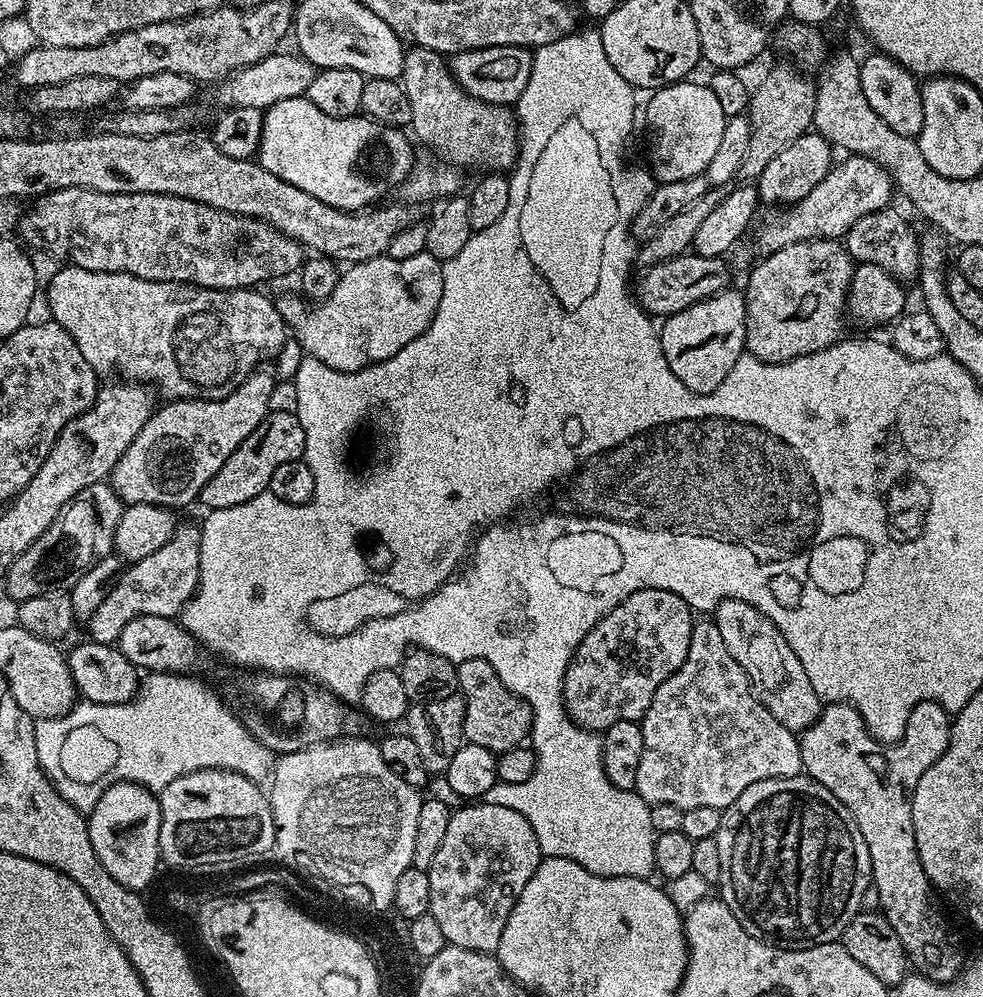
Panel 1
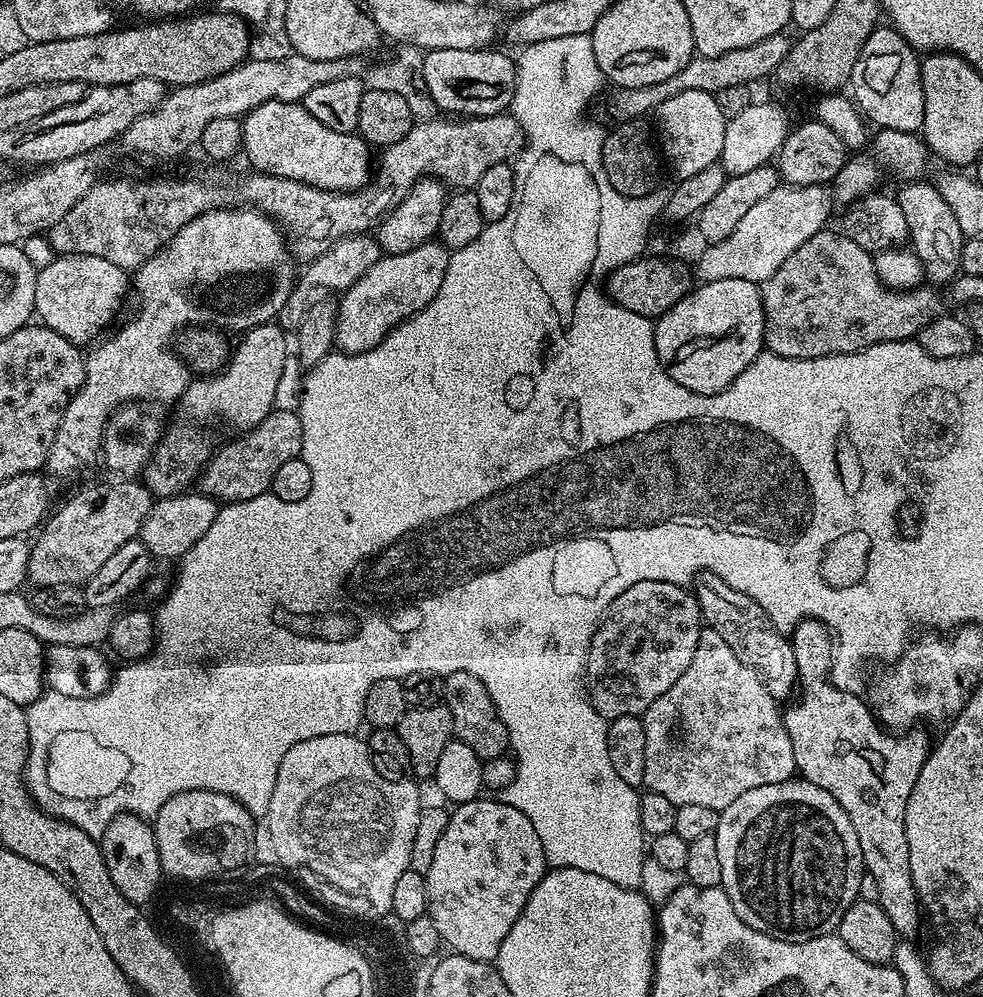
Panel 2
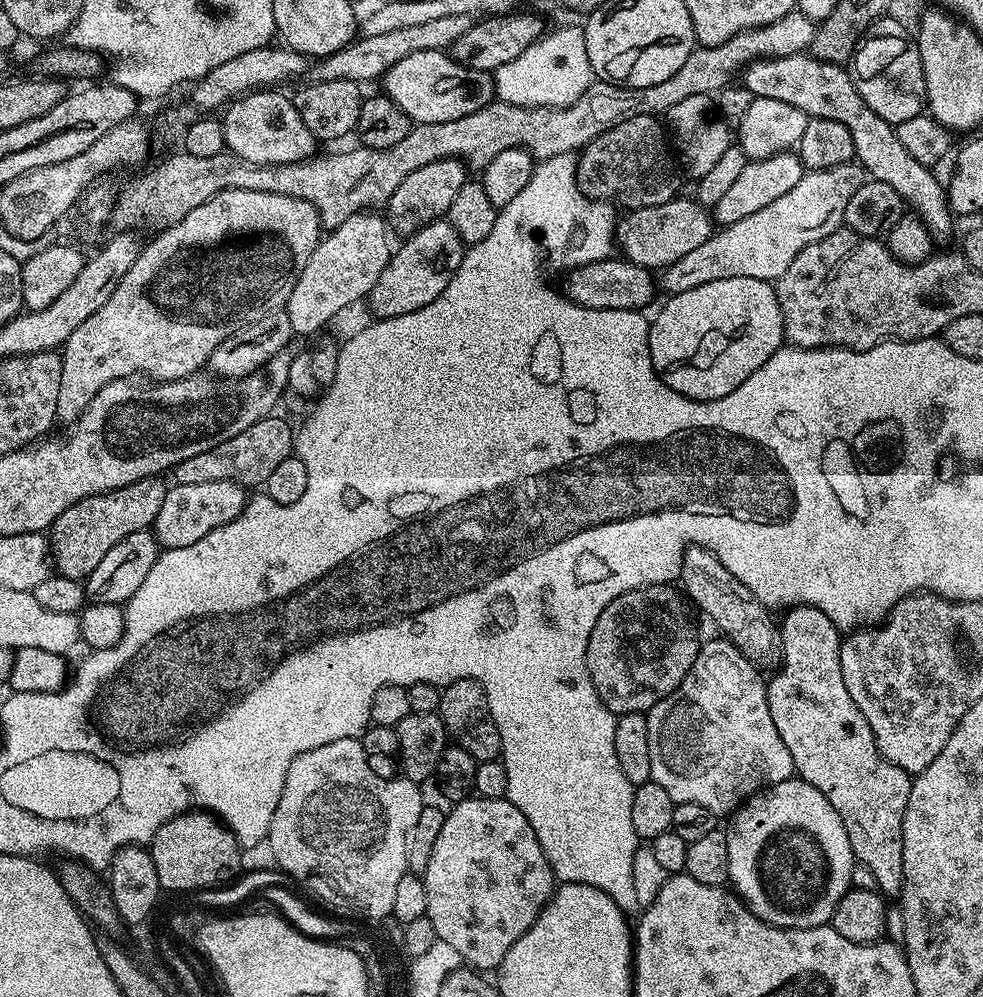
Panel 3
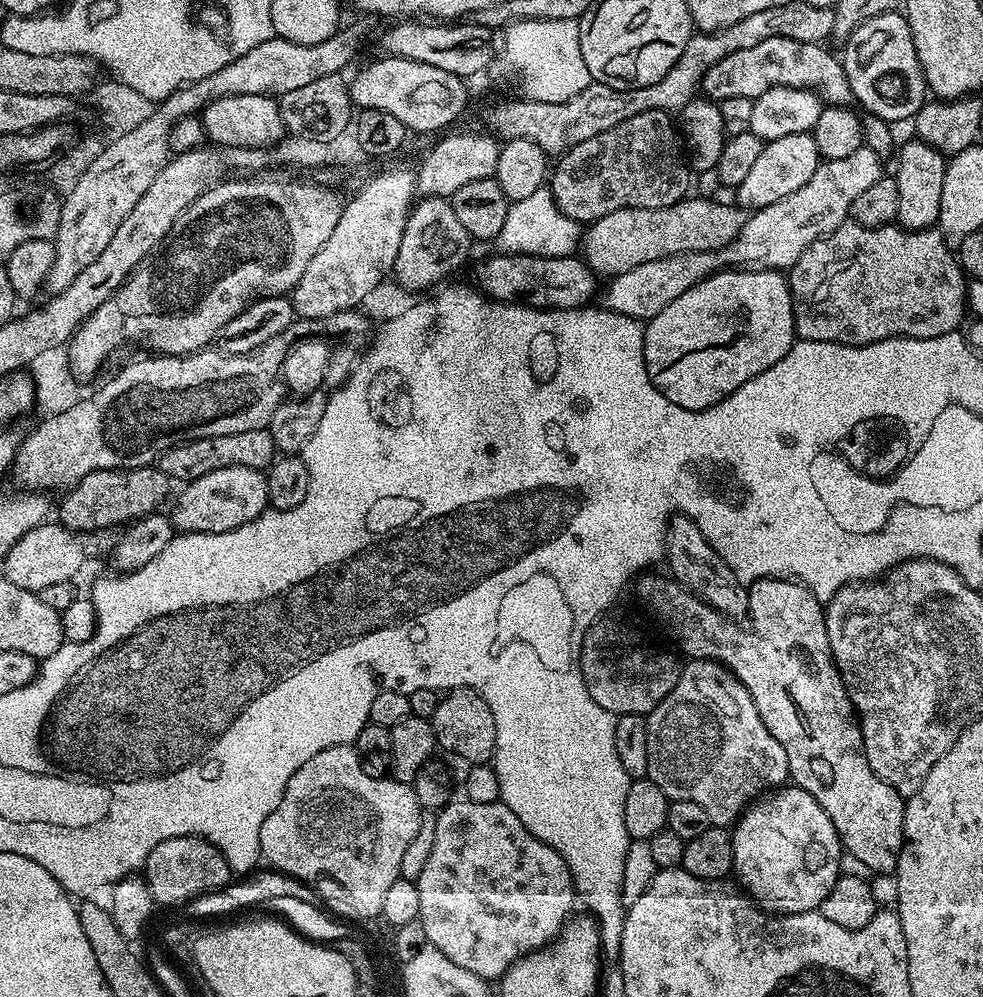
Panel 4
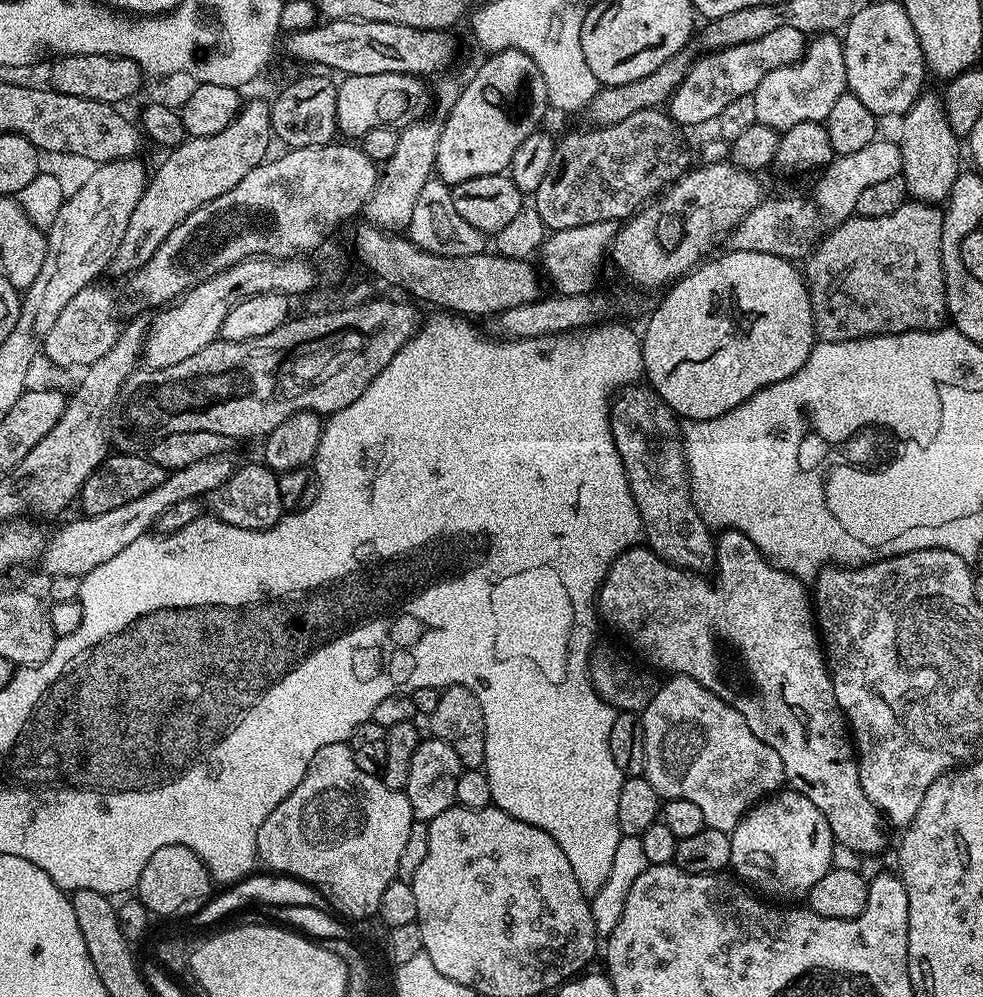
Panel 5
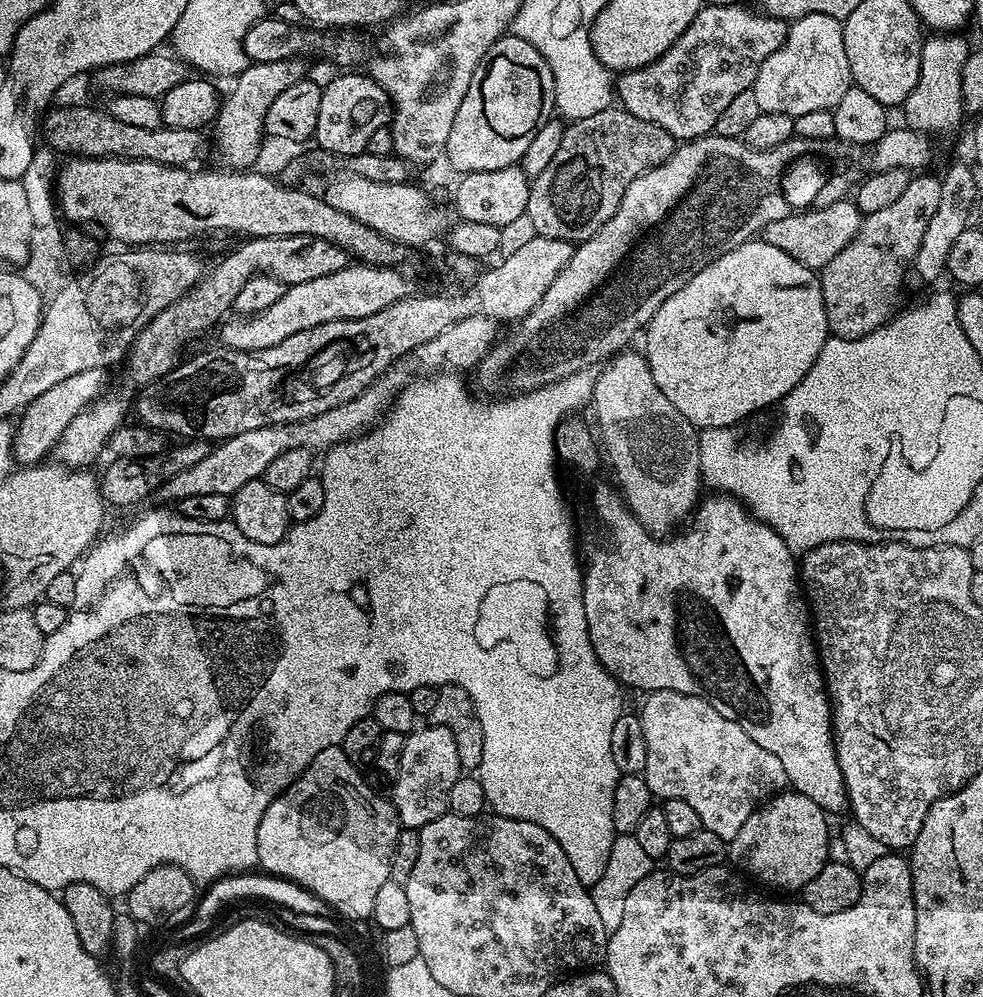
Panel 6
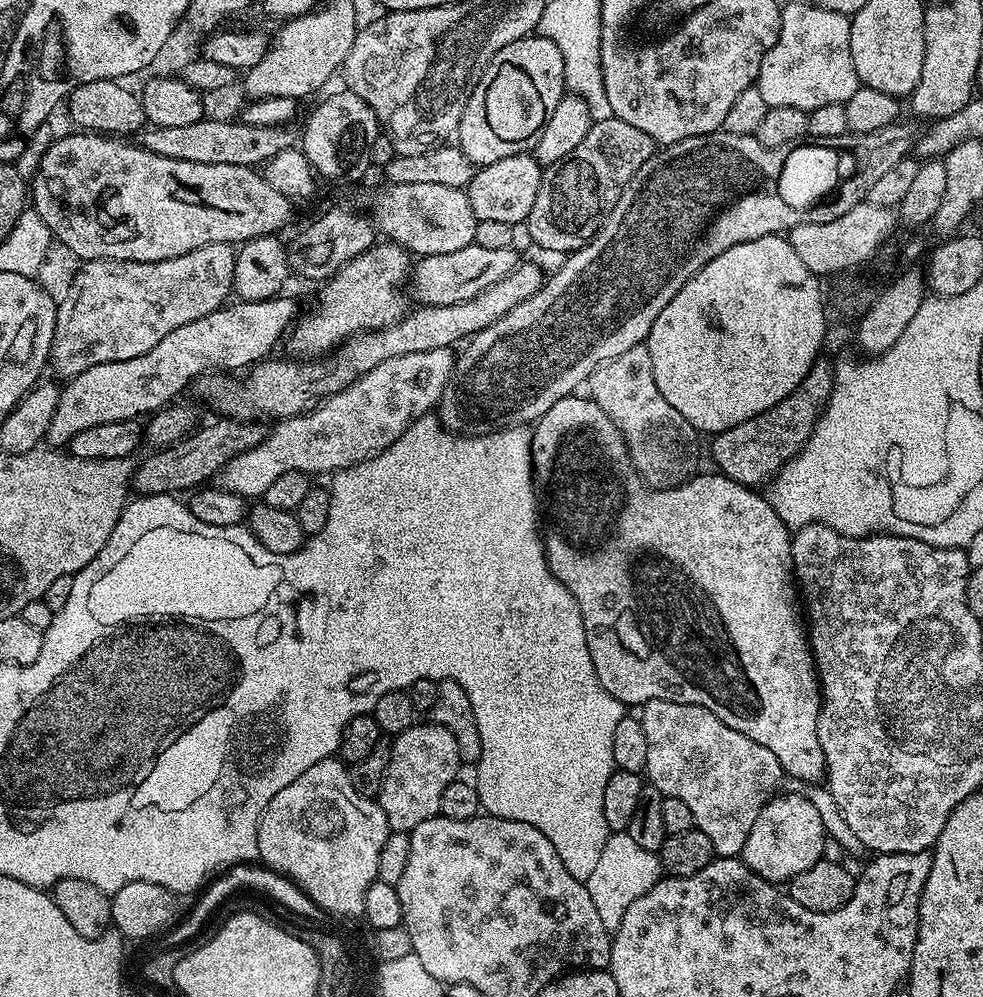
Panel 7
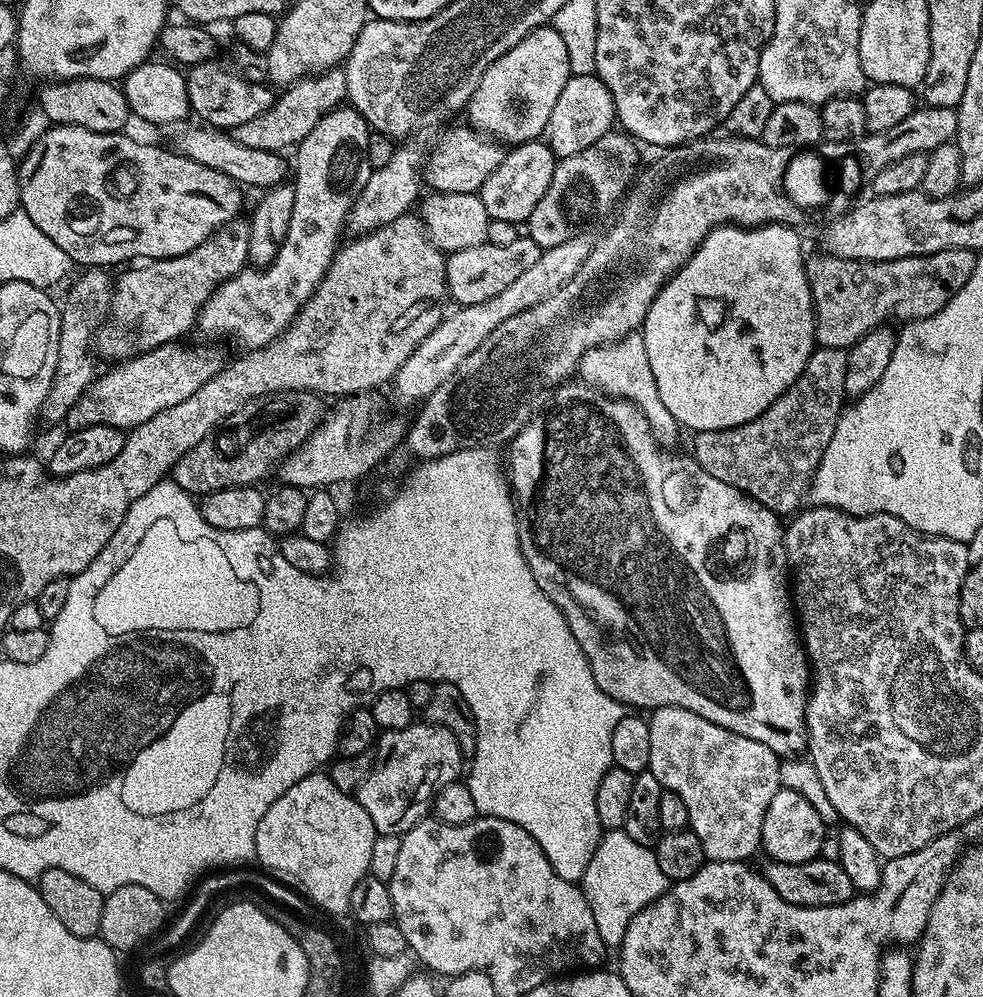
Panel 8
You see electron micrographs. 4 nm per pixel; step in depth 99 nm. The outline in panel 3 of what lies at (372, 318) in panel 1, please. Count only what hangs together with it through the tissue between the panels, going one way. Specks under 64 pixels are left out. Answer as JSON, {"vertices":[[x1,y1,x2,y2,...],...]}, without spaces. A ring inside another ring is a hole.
{"vertices":[[447,218,422,226,401,244,404,245,393,251,386,270,382,270,366,297,373,317,394,318,398,314,410,314,410,310,418,310,426,302,434,302,446,290,446,282,454,278,454,270,462,266,466,251,464,240,458,238,458,230,450,226]]}

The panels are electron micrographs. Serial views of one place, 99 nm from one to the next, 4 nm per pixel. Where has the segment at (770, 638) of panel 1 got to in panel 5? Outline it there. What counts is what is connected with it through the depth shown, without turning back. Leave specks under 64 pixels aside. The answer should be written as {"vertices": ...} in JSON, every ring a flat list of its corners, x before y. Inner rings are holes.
{"vertices":[[629,386,611,401,610,419,616,452,622,458,630,492,638,506,640,520,644,524,643,539,647,547,651,548,655,556,661,556,667,564,673,564,675,568,707,573,716,562,716,543,713,533,692,504,692,488,688,484,688,463,684,457,682,424,676,413,664,404,663,398,657,392,653,392,651,387]]}

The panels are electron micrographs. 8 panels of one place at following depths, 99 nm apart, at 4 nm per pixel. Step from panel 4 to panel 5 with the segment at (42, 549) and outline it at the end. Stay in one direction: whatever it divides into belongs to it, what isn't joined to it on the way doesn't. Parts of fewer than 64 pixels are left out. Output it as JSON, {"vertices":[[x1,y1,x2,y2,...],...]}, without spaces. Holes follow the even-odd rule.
{"vertices":[[225,454,206,458,206,462,194,462,194,466,184,466,177,472,168,472,162,486,154,486,142,498,134,498,134,502,126,502,126,506,118,506,114,510,106,510,106,514,97,516,81,515,80,520,72,520,64,524,56,533,47,537,42,553,42,565,53,576,84,577,94,566,102,566,102,562,110,562,114,554,119,554,130,546,130,542,138,542,138,538,149,535,156,527,156,520,169,506,175,506,185,498,204,498,213,492,234,471,233,457]]}

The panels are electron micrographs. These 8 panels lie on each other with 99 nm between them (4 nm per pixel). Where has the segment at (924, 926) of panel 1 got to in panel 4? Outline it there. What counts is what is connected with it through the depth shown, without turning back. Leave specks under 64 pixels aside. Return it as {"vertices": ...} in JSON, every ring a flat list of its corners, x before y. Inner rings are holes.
{"vertices":[[652,574,641,575,639,580,641,579,640,596,648,603,649,610,672,631,672,636,676,639,677,646,685,652,685,657,694,660,715,660,716,663,723,664,729,672,735,674,742,682,742,686,746,686,750,698,754,698,754,706,758,706,758,714,762,718,762,722,766,722,766,730,770,730,770,734,774,734,774,738,778,738,778,743,782,745,782,750,786,750,786,762,788,763,788,774,791,783,797,788,806,790,806,794,810,794,810,798,814,798,814,802,818,802,818,806,822,806,822,810,826,810,830,822,834,822,834,830,840,839,841,849,854,854,854,858,858,858,864,865,870,866,870,870,874,874,895,873,896,863,904,845,904,805,906,800,886,782,882,782,882,778,878,778,878,774,874,774,874,770,870,770,870,762,866,762,860,721,856,715,855,708,852,707,852,699,848,696,848,691,842,682,840,672,836,669,836,663,832,660,830,642,826,634,826,618,824,617,826,608,822,601,809,588,796,583,795,580,773,580,771,578,753,580,748,588,748,615,746,617,748,628,743,628,740,625,743,623,723,616,721,612,714,610,706,602,699,600,683,584,676,583,675,579,669,578,667,575,664,575,665,577,648,575]]}

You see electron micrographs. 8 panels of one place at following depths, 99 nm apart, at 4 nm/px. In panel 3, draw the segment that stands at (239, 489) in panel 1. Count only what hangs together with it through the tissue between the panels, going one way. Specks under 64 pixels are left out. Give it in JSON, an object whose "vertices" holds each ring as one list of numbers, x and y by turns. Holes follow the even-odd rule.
{"vertices":[[279,414,263,416,254,426,246,426,242,434,234,434,234,438,226,438,226,442,218,442,210,450,202,450,202,454,194,454,194,458,186,458,178,462,174,469,175,483,194,486,197,482,234,482,241,484,244,489,252,490,252,487,262,486,270,478,272,473,281,462,286,462,288,456,294,452,294,428,291,428]]}

